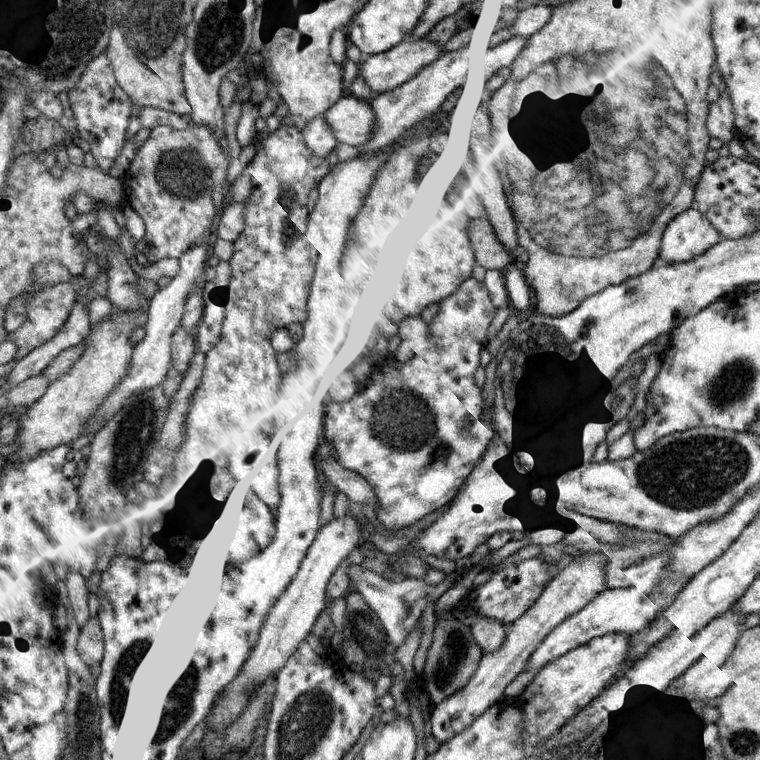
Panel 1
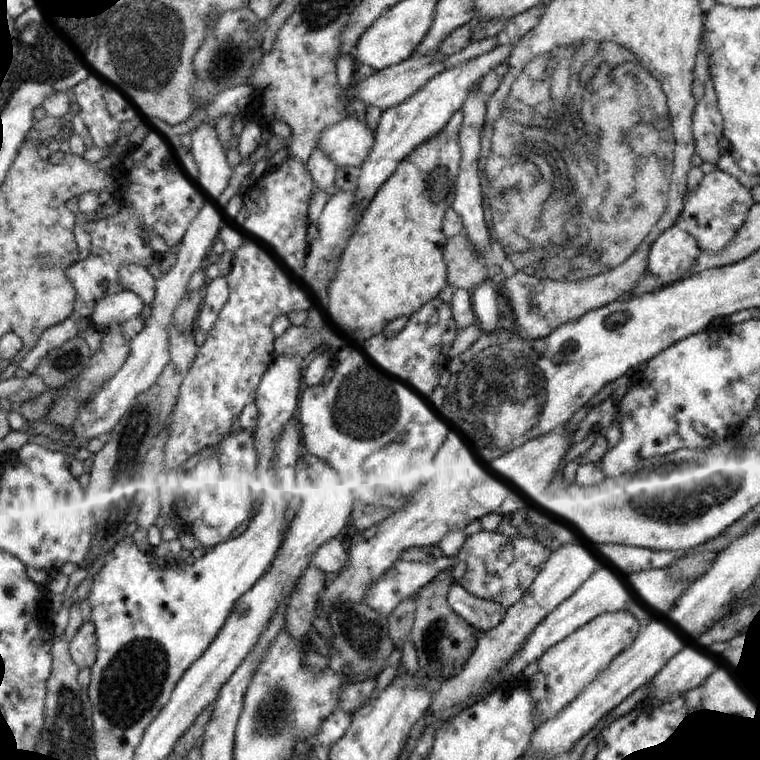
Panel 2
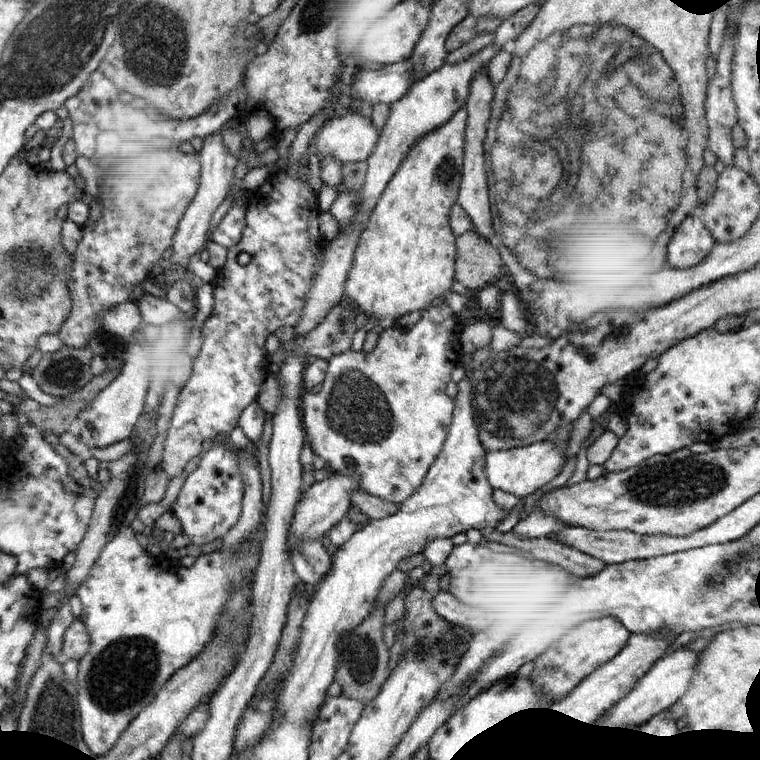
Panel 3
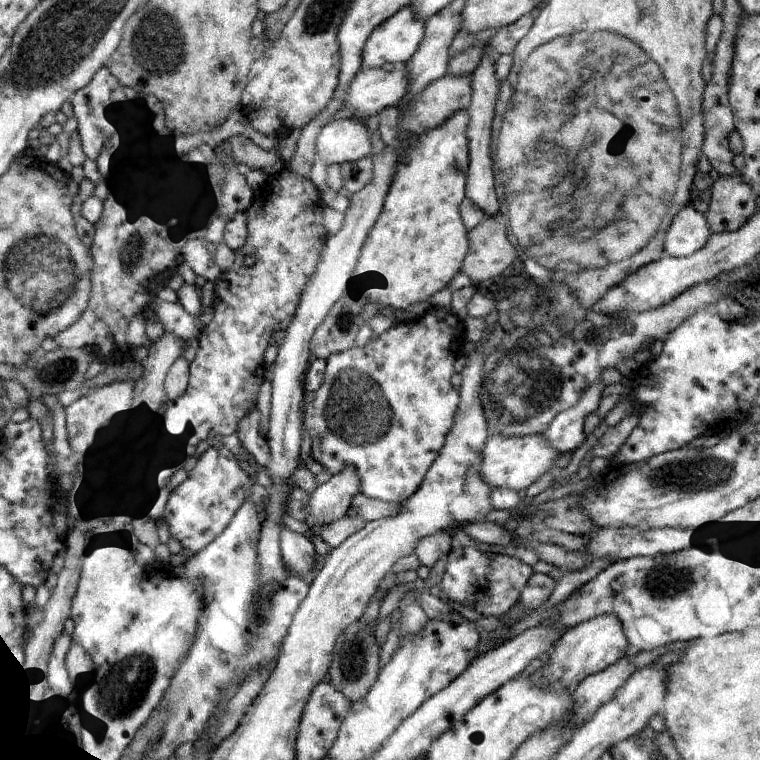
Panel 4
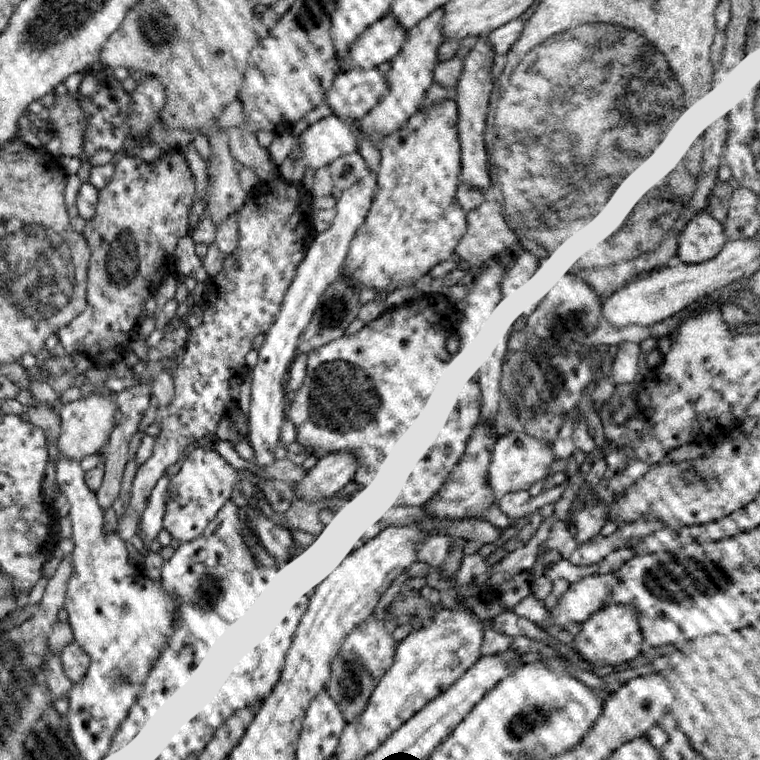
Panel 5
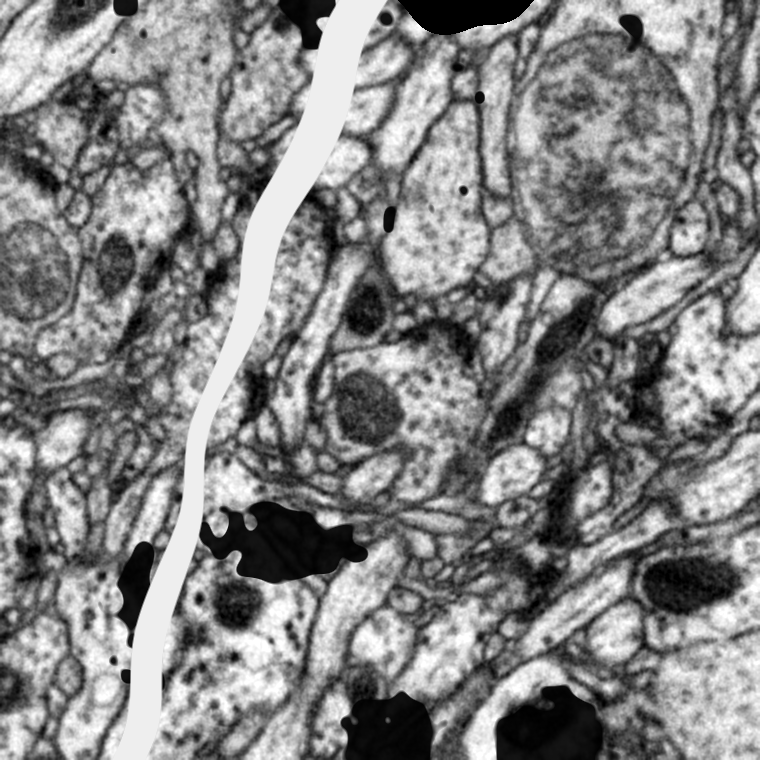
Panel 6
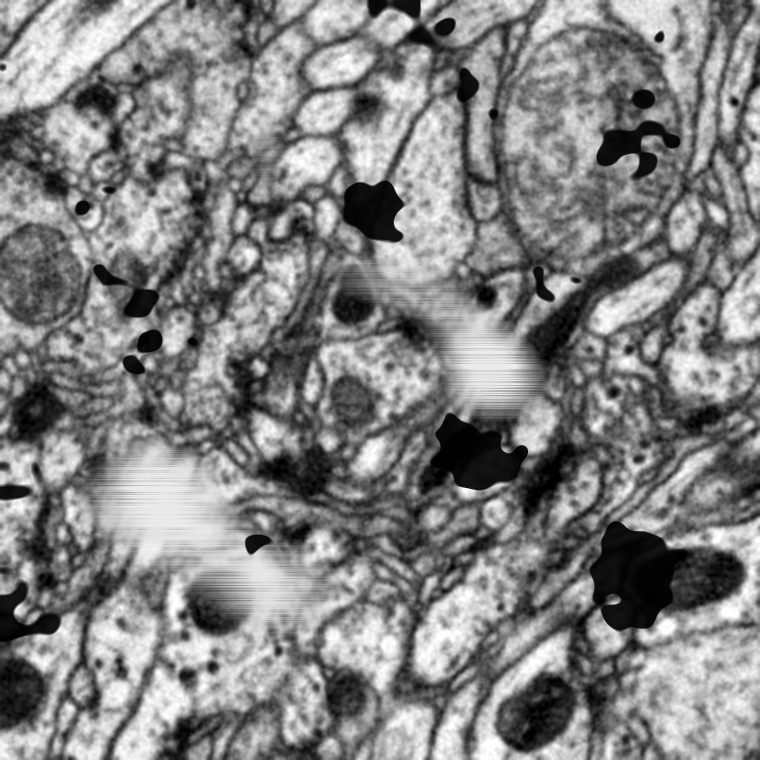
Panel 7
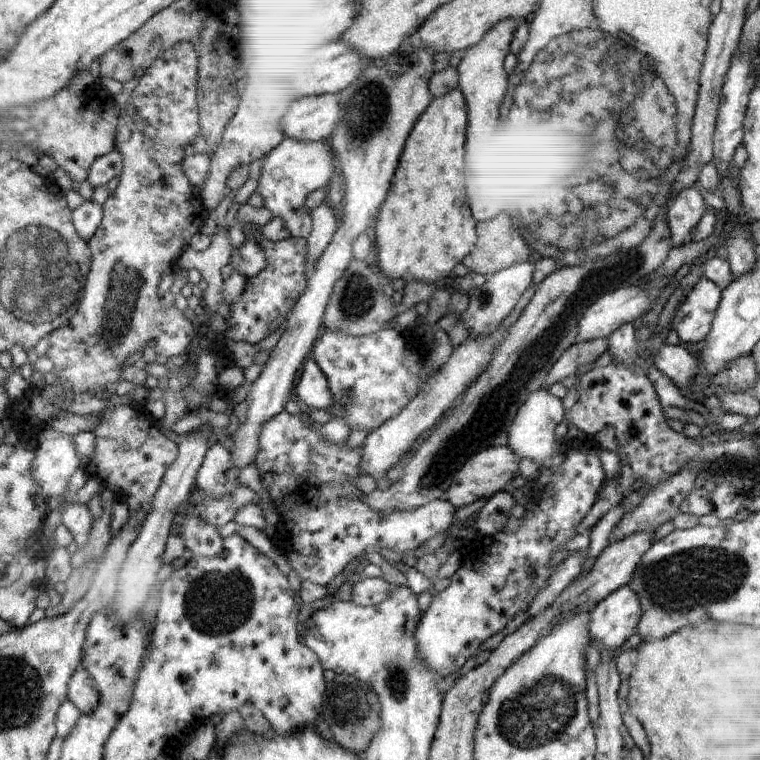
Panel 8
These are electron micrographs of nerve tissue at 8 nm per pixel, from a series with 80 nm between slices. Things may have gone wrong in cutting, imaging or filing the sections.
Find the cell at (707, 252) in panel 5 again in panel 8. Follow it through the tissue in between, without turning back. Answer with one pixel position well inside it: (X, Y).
(684, 216)

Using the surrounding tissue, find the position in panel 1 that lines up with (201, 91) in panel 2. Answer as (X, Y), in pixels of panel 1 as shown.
(198, 66)

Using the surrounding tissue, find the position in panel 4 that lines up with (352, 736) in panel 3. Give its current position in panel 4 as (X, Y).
(342, 728)

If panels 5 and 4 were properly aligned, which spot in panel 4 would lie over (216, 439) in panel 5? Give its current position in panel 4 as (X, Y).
(232, 443)

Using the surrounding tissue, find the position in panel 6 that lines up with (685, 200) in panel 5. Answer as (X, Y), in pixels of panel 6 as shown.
(674, 195)

